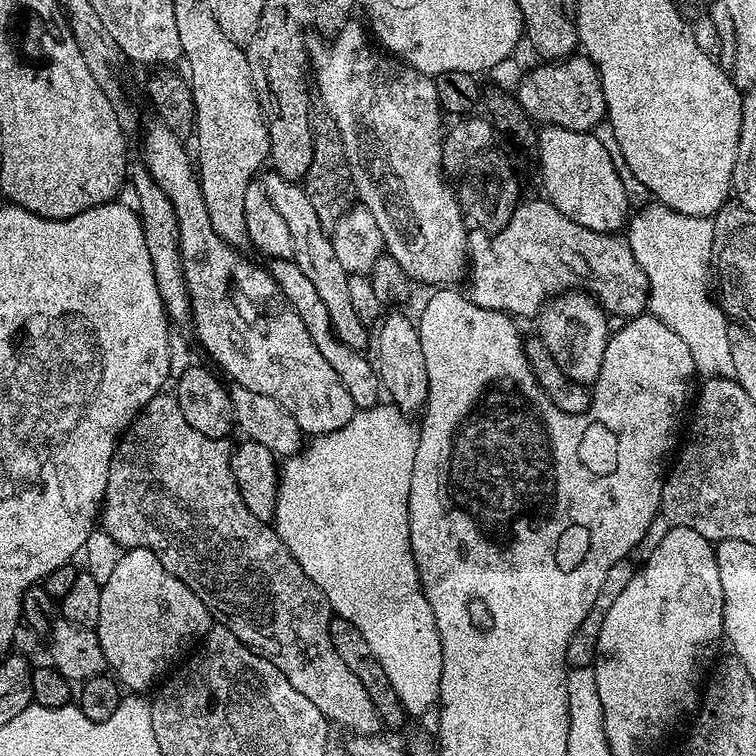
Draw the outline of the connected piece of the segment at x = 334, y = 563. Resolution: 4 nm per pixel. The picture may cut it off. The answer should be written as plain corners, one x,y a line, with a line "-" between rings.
380,402
372,408
361,408
353,412
350,422
338,430
328,432
324,436
309,439
295,456
287,457
280,468
280,485
276,499
276,518
274,527
282,542
290,550
290,554
302,566
306,578
326,594
335,615
350,622
366,638
366,646
378,658
382,670
386,670
386,678
390,678
390,686
398,694
400,704
409,717
420,716
427,708
435,709
440,698
440,683
442,682
442,642
438,634
438,626
434,618
434,610
430,610
430,602
426,602
424,588
418,578
418,570
414,562
414,554
410,546
410,526
408,525
408,499
410,498
410,478
414,466
414,454
418,450
420,434
415,423
411,424
409,417
401,412
391,402

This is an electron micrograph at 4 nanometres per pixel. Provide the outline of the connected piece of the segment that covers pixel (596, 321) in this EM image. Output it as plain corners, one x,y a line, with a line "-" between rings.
564,290
552,297
538,313
538,339
550,350
554,362
573,384
595,385
602,370
610,335
610,317
600,307
595,295
584,290

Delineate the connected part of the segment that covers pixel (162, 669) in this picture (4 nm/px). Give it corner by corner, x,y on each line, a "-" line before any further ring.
148,548
121,551
118,566
110,570
110,578
100,586
98,622
94,631
111,675
133,693
144,694
148,687
159,685
203,641
213,624
212,614
202,598
198,598
190,586
174,578
174,574
170,574
170,570
166,570

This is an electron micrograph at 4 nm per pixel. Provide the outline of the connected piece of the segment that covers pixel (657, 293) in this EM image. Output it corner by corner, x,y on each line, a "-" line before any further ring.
650,202
631,215
626,239
640,269
647,276
649,313
678,334
690,349
697,371
705,377
734,378
730,322
717,302
710,302
708,278
712,276
713,224
709,217
678,214
664,204

